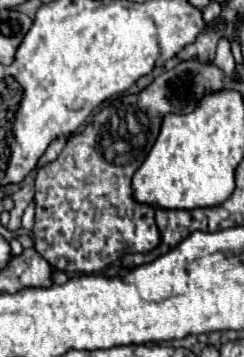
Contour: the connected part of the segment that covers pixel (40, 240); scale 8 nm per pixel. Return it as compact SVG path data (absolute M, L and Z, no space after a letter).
M188 59L174 69L158 75L138 95L124 95L104 107L84 131L76 133L56 161L40 167L36 175L36 223L34 223L34 247L56 269L64 273L94 273L106 265L118 261L126 253L148 253L160 245L160 231L154 221L154 207L134 199L132 175L142 165L154 139L158 137L162 117L166 113L190 113L198 105L198 99L210 91L224 89L224 73L214 63L202 63Z

